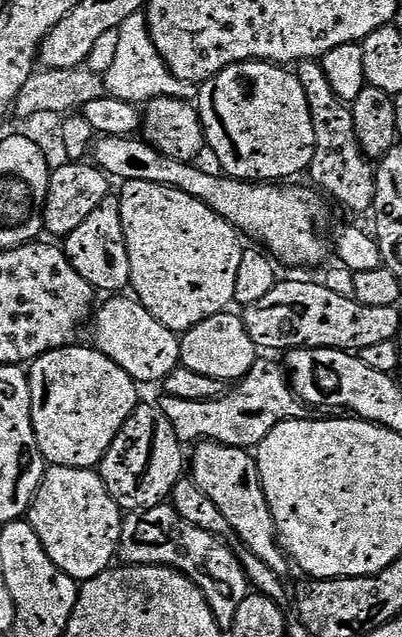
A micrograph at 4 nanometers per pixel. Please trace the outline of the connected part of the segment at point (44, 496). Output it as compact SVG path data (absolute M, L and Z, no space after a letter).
M50 466L47 469L28 511L30 527L36 532L36 536L40 536L40 544L48 552L50 559L69 578L79 583L87 582L88 579L100 576L106 570L111 569L118 553L123 517L124 511L116 504L116 500L112 500L101 473L63 466Z

